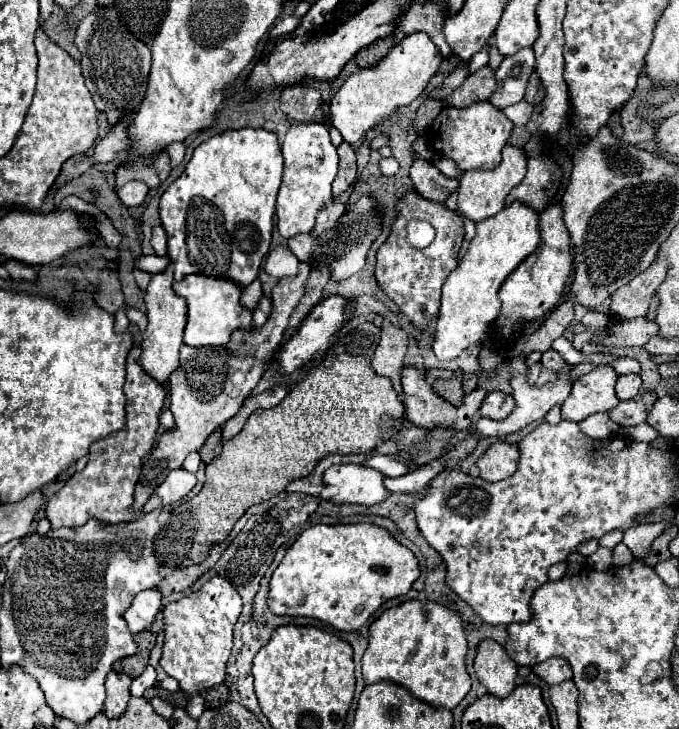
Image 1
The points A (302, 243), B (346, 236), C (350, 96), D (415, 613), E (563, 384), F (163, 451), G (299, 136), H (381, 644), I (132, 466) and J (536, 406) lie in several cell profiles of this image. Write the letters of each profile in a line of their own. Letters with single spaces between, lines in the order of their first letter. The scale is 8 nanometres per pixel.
A B
C
D H
E J
F
G
I

